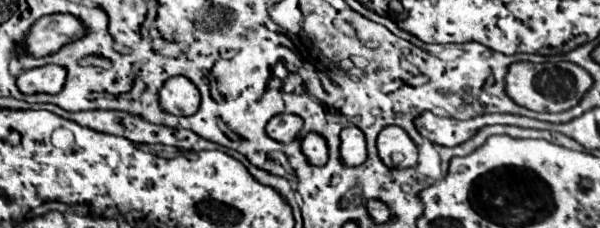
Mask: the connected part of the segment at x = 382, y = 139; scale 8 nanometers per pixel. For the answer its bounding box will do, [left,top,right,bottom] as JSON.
[378,126,418,168]

